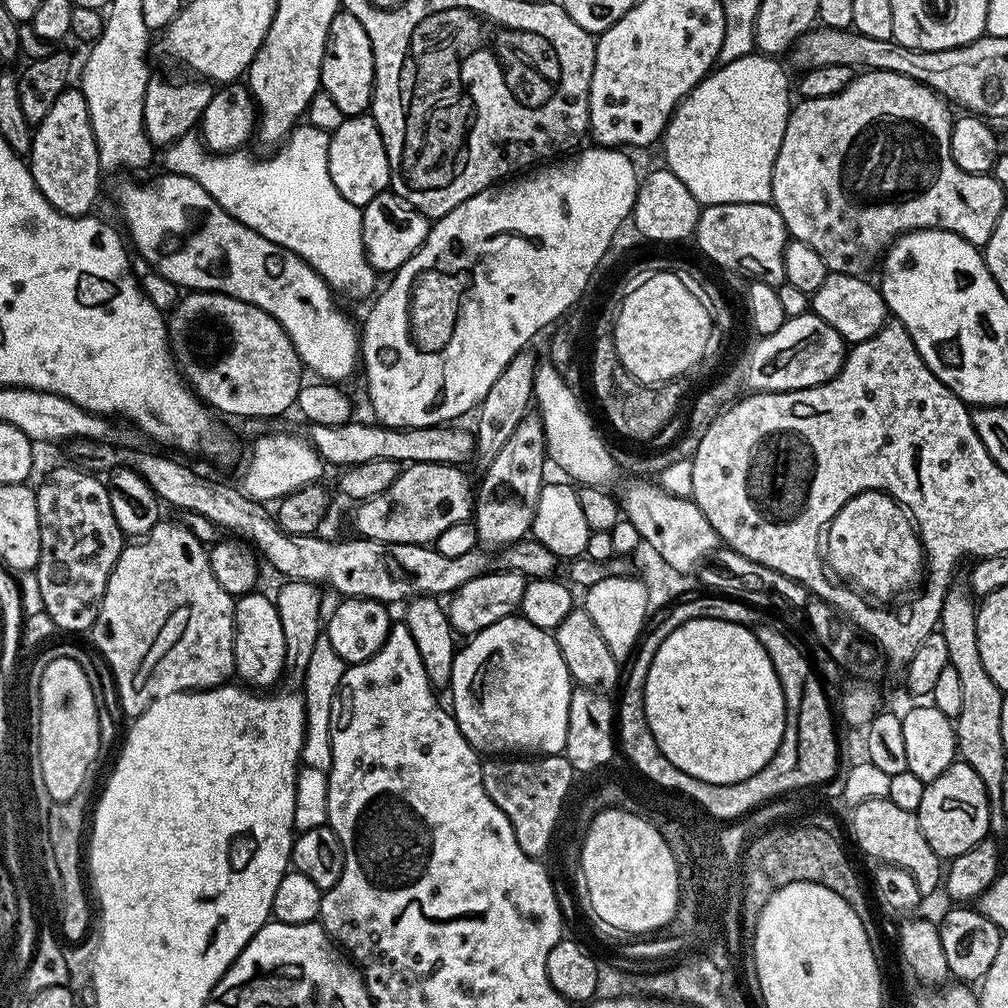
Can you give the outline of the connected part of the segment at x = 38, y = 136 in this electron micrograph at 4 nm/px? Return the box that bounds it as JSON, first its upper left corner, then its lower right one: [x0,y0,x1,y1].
[30,86,102,216]

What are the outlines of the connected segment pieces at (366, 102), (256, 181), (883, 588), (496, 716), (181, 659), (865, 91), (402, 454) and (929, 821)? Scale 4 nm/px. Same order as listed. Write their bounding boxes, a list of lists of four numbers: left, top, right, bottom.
[[320,10,374,117],[164,122,378,300],[826,492,926,600],[450,614,574,756],[90,522,236,718],[771,70,1006,276],[306,422,476,469],[918,762,990,858]]

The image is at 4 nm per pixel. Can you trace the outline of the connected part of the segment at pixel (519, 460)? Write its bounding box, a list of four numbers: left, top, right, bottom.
[474,414,546,550]

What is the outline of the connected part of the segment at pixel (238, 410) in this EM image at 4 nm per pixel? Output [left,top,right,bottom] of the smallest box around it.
[166,290,302,418]

